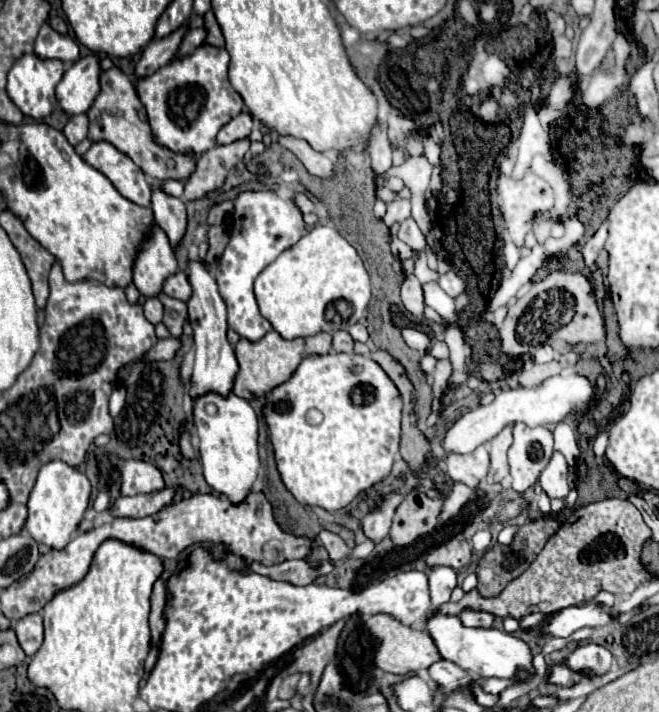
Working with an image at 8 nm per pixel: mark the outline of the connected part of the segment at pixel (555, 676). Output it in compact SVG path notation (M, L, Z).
M556 664L552 666L552 674L550 674L550 682L558 684L558 686L572 686L574 682L578 682L582 676L572 672L566 664Z

